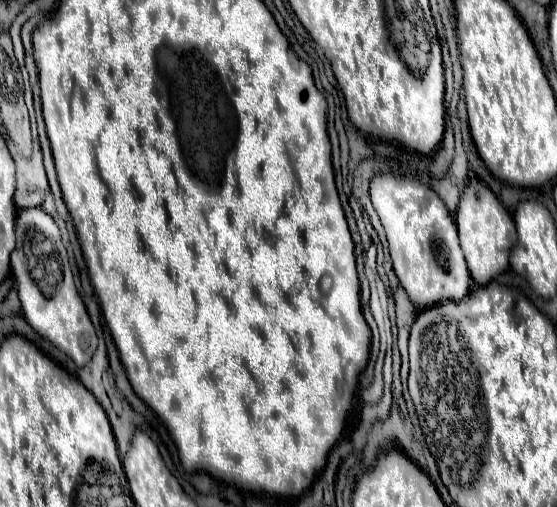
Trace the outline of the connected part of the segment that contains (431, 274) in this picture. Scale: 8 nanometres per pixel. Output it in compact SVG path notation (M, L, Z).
M382 174L372 178L370 198L386 230L394 272L412 304L430 308L442 300L460 302L470 290L470 272L462 256L456 224L438 194L414 178Z

